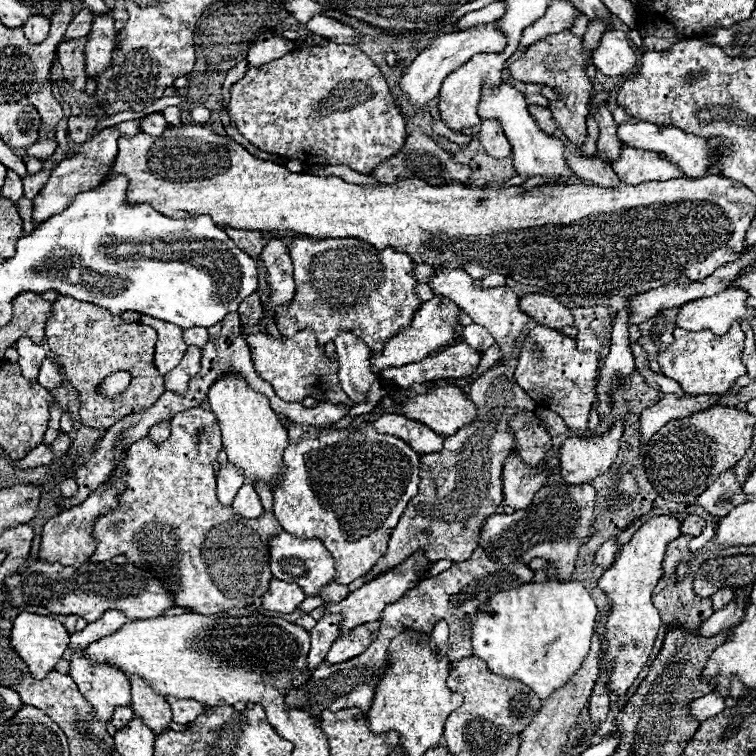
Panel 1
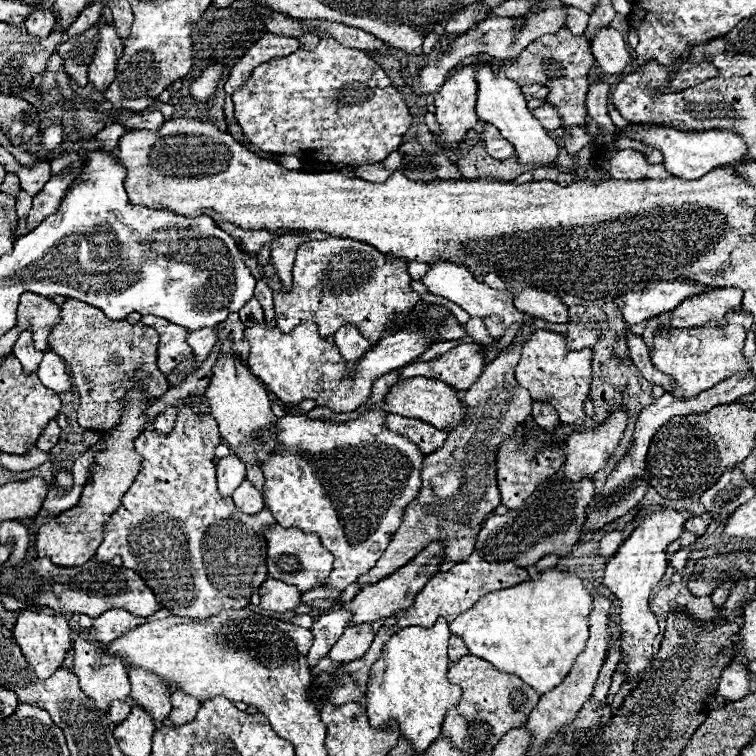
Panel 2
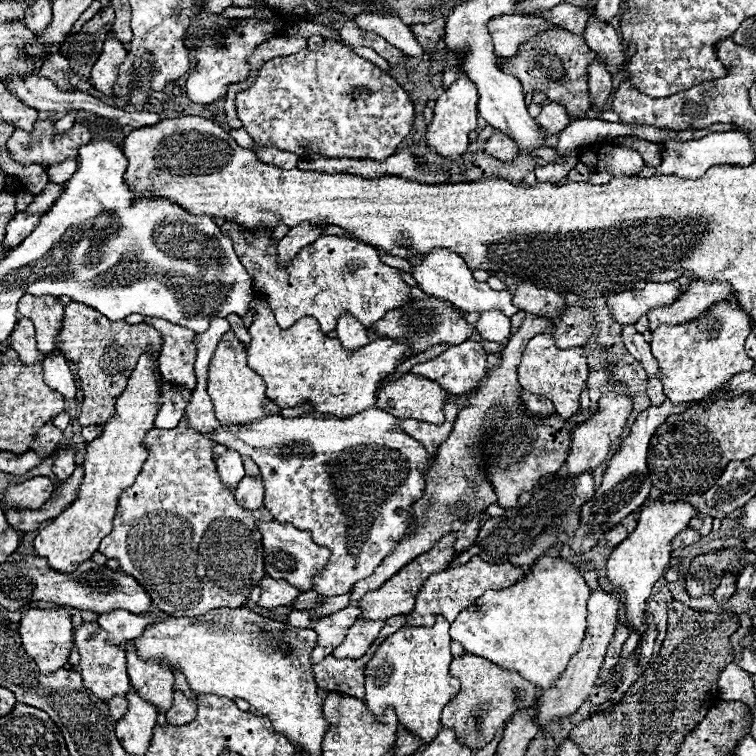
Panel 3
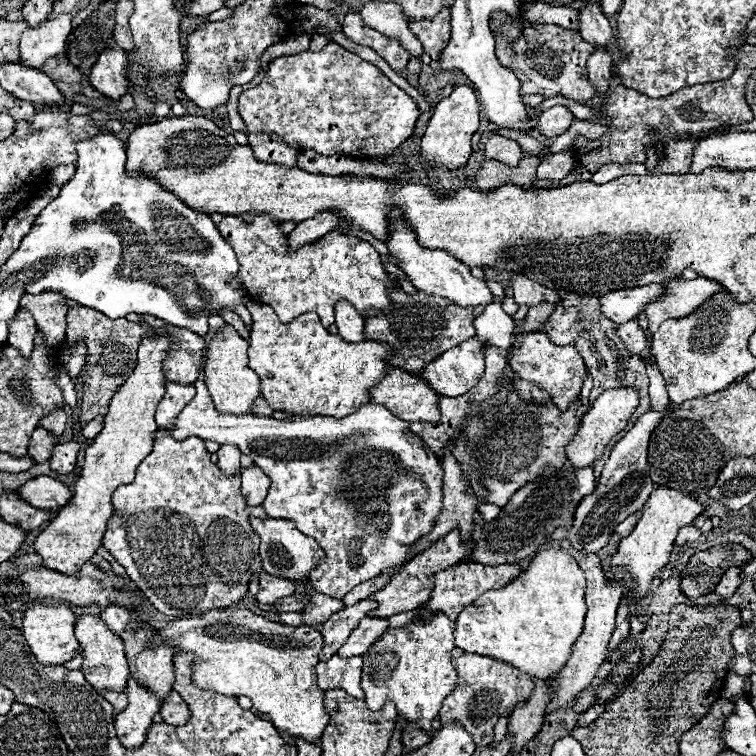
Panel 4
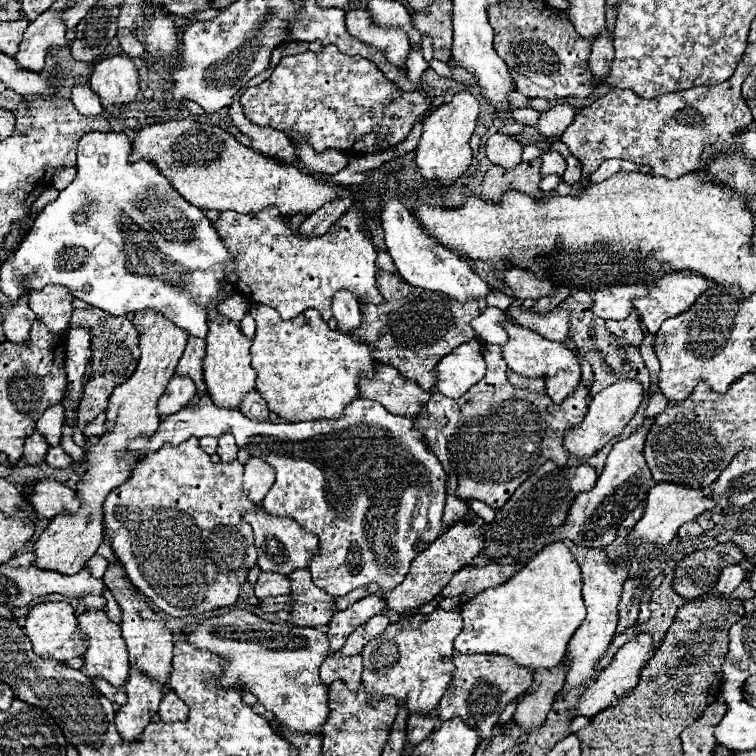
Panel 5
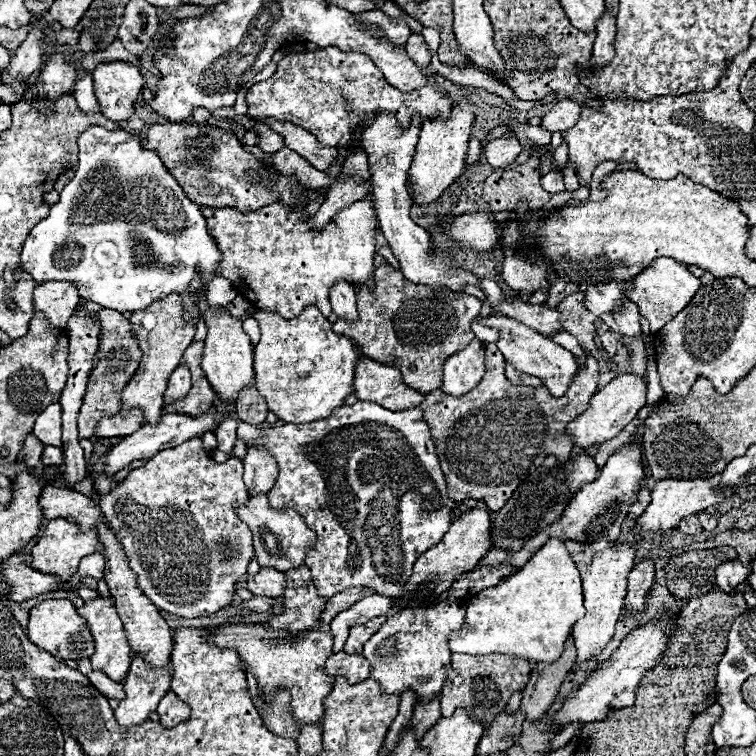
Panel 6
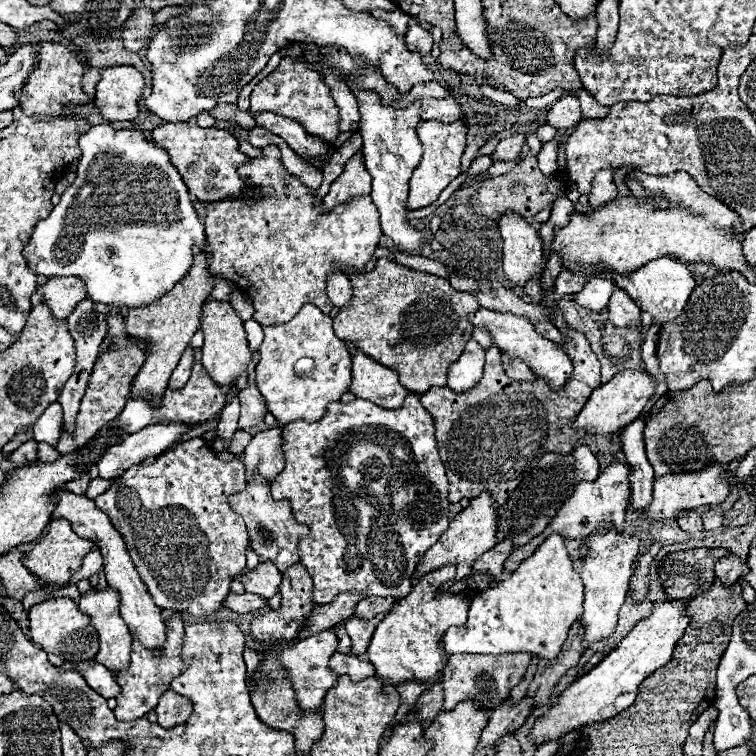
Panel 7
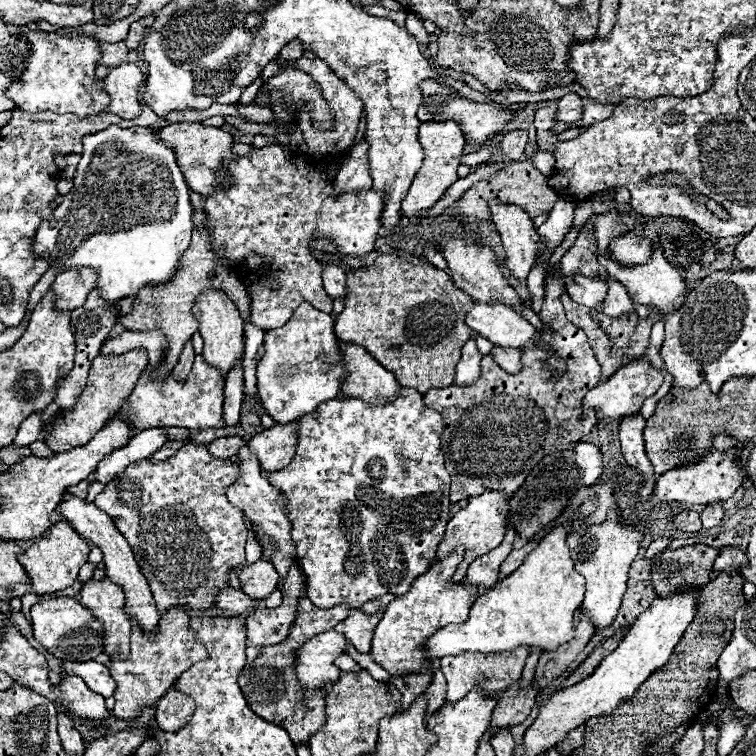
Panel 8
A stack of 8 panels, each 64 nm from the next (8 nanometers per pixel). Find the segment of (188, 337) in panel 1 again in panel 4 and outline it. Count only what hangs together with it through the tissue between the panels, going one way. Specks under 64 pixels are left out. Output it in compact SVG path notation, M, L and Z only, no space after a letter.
M222 316L210 318L210 330L204 336L202 364L198 370L198 380L194 384L194 400L178 414L174 428L170 428L176 440L186 436L198 436L204 440L214 440L218 444L236 444L242 454L252 456L254 464L260 466L270 478L270 490L264 500L264 510L270 518L292 520L296 528L320 544L326 552L326 560L310 572L310 582L316 592L332 598L344 598L356 584L380 576L390 566L404 560L412 540L424 536L432 530L432 524L442 508L442 468L440 460L424 446L424 442L408 430L408 422L396 418L380 404L364 404L346 418L332 416L308 416L298 420L276 420L258 416L226 416L216 412L212 398L204 384L204 364L212 338L226 322Z

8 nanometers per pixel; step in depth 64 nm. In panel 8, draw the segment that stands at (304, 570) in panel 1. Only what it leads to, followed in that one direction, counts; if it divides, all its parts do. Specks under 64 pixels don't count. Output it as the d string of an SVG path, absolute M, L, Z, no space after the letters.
M246 446L240 448L238 458L240 458L242 476L236 480L236 484L232 484L228 488L226 496L228 496L228 500L230 500L232 506L236 506L236 508L240 508L244 512L244 516L250 522L250 528L256 534L266 534L266 536L272 538L272 542L276 546L274 548L274 556L272 556L272 564L276 566L276 570L278 570L280 576L286 576L288 568L296 562L296 554L294 554L294 540L290 536L292 524L288 520L288 514L286 514L286 508L284 508L284 500L280 500L278 490L274 490L270 486L270 482L262 476L262 470L258 466L256 456L252 456L252 452Z

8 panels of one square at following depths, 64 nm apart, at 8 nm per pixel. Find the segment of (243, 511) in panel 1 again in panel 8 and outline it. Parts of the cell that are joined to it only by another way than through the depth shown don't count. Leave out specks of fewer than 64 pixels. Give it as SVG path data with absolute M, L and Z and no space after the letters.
M296 422L292 424L276 424L260 434L256 434L252 440L248 440L248 448L256 454L262 472L276 472L290 464L294 456L294 444L296 444Z

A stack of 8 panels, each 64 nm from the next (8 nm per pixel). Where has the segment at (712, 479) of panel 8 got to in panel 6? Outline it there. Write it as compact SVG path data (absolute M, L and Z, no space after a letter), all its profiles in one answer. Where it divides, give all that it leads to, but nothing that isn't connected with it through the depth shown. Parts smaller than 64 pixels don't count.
M658 480L654 490L652 490L652 502L644 510L644 514L638 518L638 528L648 530L648 532L660 532L668 536L680 520L686 516L698 514L708 506L716 506L724 500L724 492L720 488L712 488L710 480L690 480L690 482L680 482L680 480Z

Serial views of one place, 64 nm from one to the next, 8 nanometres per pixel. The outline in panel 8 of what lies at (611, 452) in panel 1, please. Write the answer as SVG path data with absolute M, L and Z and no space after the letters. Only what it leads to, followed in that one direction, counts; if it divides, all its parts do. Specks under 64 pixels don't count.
M632 360L630 364L626 364L624 368L620 368L618 372L614 372L610 376L608 382L598 384L596 388L592 388L588 392L588 396L584 398L584 416L586 412L594 410L598 420L604 420L606 424L616 422L616 420L624 420L630 414L638 414L644 400L648 396L652 396L662 384L662 372L652 368L646 360Z

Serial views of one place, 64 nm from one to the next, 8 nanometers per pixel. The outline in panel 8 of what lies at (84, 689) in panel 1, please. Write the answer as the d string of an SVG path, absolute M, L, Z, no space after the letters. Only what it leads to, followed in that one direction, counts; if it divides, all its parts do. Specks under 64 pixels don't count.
M90 580L80 590L80 602L104 624L104 654L112 660L114 656L128 658L128 640L130 640L130 620L124 616L124 592L118 584L110 580Z

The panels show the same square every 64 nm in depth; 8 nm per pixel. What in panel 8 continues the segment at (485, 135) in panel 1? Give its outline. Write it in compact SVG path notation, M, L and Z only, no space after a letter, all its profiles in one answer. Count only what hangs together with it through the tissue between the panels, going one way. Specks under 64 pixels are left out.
M512 130L502 136L500 150L506 160L520 160L524 154L524 148L528 144L528 134L526 130Z

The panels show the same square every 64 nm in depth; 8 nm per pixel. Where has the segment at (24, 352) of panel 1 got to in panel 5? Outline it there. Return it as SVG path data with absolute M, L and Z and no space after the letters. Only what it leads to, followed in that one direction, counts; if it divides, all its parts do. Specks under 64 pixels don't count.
M24 292L14 308L8 308L4 314L4 332L6 340L12 344L26 344L30 338L30 328L34 324L36 316L28 308L28 292Z

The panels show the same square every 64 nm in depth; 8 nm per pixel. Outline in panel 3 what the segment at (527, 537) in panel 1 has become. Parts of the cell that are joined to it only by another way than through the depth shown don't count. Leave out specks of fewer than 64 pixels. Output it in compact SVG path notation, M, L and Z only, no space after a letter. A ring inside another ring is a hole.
M566 468L558 470L556 474L546 474L530 492L524 492L520 496L516 508L508 508L504 516L488 518L484 526L480 528L474 548L456 556L456 560L452 560L452 566L468 562L474 554L490 564L512 562L514 566L524 566L524 564L532 566L542 554L546 554L546 550L558 544L558 534L574 536L580 524L580 508L592 496L594 496L594 480L590 472L578 474L576 478L570 478ZM494 534L496 534L496 540L494 540ZM502 538L508 538L508 540L502 540Z

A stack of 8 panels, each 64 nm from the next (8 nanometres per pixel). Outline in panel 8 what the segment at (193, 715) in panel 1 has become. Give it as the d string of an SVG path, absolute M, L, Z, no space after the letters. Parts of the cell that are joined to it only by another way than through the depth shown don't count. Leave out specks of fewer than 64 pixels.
M170 688L156 706L156 722L162 730L178 730L182 728L194 712L194 700L188 694Z

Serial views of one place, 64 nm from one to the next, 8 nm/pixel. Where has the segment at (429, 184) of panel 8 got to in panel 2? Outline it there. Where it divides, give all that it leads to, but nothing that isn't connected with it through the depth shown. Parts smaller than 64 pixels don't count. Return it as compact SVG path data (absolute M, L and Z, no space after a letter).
M476 62L462 66L454 76L450 76L446 80L446 84L442 86L442 90L436 94L436 120L442 128L442 134L438 134L438 144L446 144L446 146L458 146L462 144L462 140L466 138L466 132L472 130L478 122L476 116L476 92L478 92L478 84L474 80L476 76Z

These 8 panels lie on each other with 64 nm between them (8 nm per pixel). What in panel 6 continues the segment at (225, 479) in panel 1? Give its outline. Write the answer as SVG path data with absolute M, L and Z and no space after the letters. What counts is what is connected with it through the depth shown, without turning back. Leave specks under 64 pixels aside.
M234 418L226 420L220 428L216 428L214 434L218 438L218 452L224 452L224 454L232 456L234 442L236 442L236 420Z

